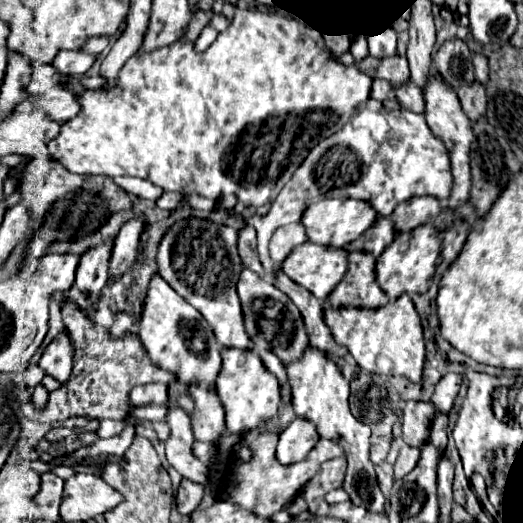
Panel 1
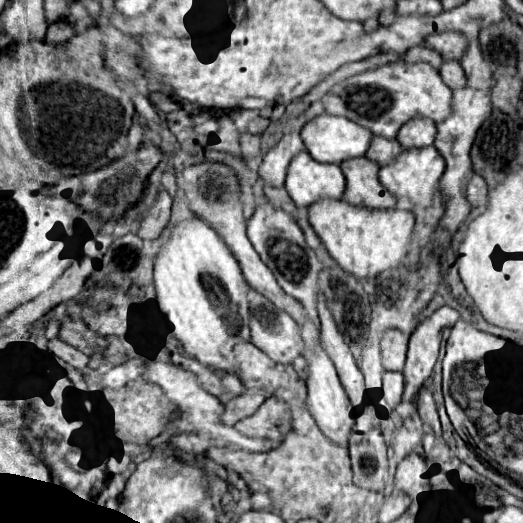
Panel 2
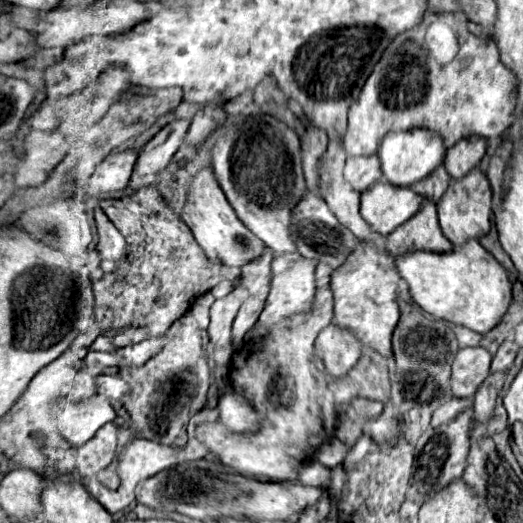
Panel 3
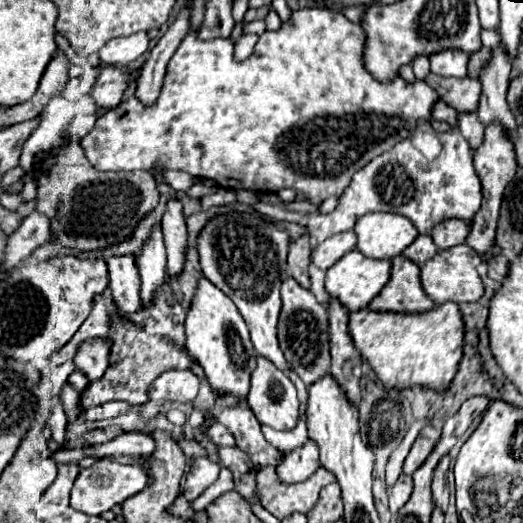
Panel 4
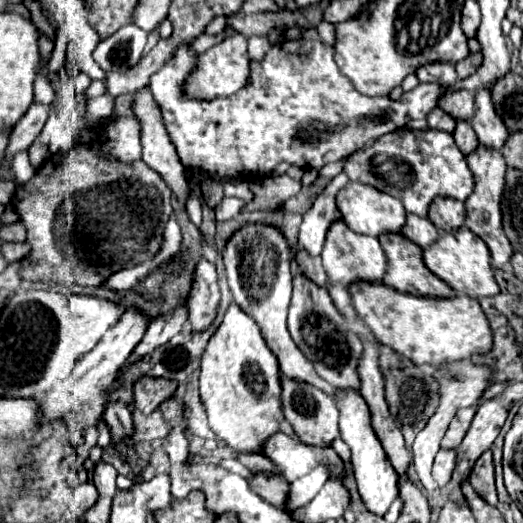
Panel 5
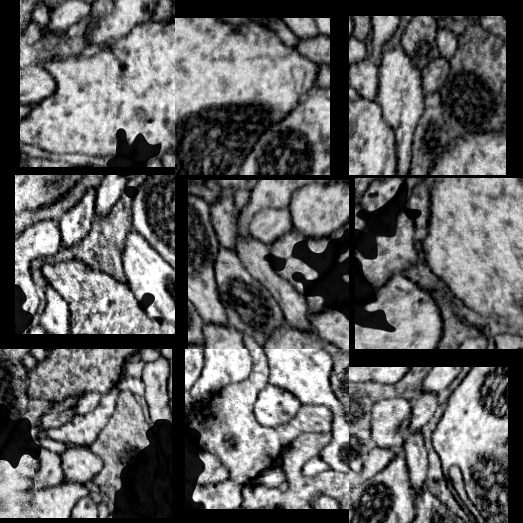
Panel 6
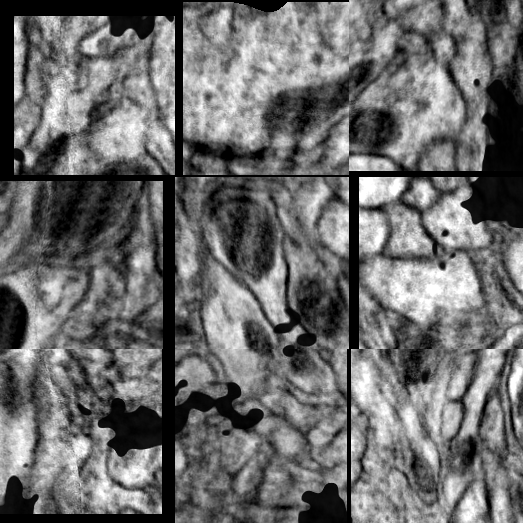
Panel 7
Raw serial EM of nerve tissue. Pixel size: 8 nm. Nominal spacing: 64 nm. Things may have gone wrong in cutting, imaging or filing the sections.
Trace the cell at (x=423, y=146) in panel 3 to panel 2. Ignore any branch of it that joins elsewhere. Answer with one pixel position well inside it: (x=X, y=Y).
(x=329, y=139)

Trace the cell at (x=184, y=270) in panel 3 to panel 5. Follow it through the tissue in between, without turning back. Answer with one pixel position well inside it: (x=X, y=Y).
(x=150, y=393)

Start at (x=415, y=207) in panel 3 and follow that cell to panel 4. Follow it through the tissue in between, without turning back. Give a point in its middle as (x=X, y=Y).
(x=354, y=280)

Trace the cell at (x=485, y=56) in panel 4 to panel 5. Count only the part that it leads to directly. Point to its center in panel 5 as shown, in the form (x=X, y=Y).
(x=473, y=62)

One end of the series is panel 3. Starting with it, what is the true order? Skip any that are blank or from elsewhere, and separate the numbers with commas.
3, 6, 1, 4, 7, 5, 2

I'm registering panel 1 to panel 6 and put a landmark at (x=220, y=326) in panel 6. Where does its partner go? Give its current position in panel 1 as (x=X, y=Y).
(x=237, y=339)

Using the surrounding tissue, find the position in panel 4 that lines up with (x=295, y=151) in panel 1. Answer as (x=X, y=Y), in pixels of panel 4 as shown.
(x=354, y=155)

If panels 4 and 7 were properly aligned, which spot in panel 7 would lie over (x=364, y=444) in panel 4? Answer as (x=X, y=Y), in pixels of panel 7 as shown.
(x=405, y=382)

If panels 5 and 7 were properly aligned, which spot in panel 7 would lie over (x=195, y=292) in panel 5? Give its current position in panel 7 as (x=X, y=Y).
(x=180, y=261)

